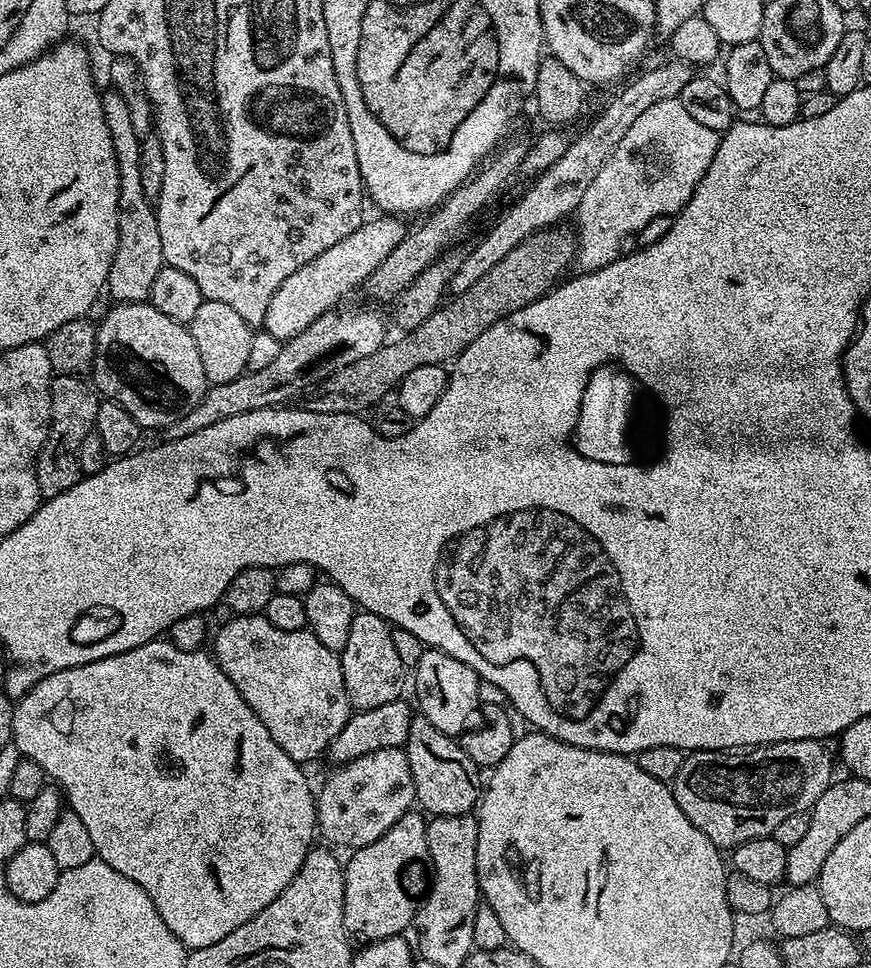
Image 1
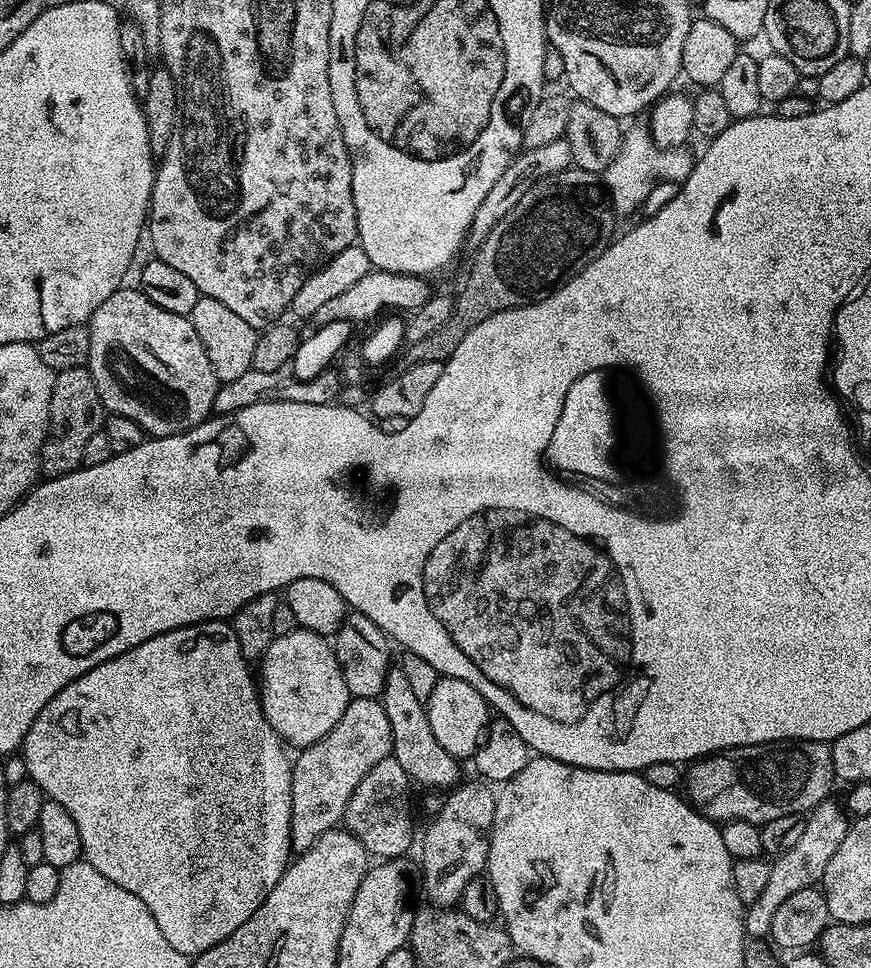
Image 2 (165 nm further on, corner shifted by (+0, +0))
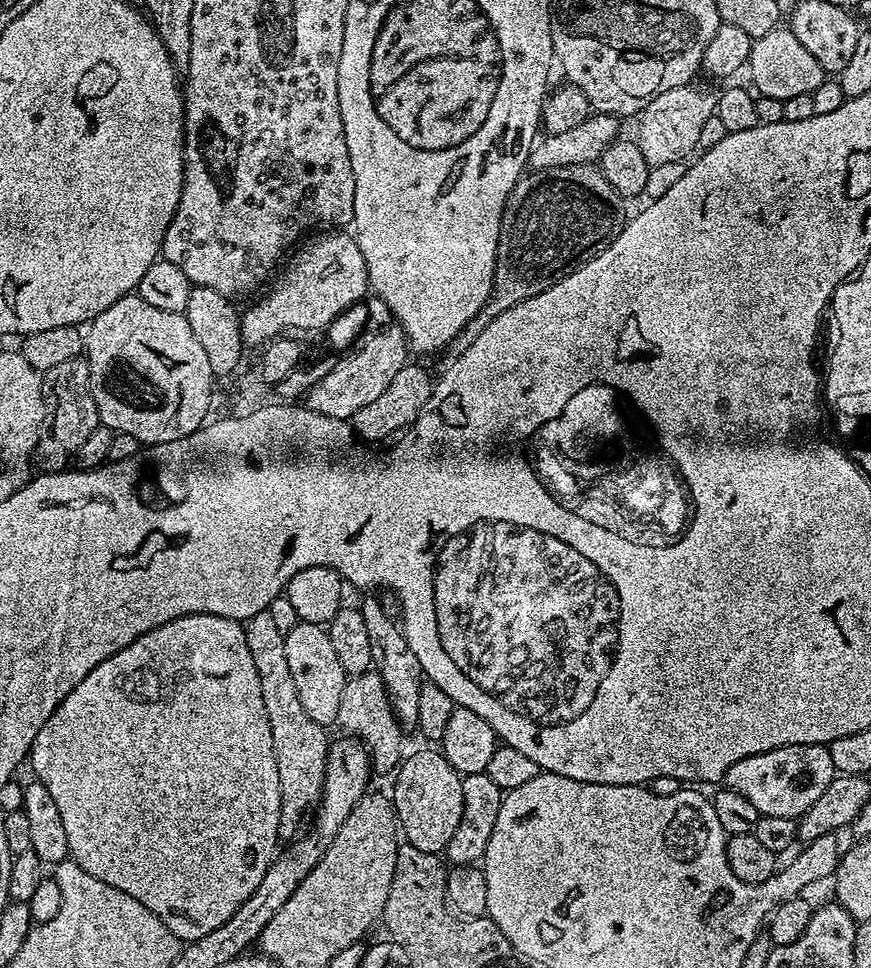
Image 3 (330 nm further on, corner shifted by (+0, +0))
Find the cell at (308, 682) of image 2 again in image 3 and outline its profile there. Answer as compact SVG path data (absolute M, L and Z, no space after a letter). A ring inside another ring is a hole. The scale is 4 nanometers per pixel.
M299 623L294 630L284 633L286 646L286 666L290 666L290 674L294 678L294 687L298 689L298 698L306 714L314 718L314 722L325 726L336 724L338 706L342 702L342 690L346 683L346 674L338 663L334 645L330 643L327 627L319 624Z

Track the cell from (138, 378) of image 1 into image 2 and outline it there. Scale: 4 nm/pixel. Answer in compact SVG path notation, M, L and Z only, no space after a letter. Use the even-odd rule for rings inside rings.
M122 286L110 294L110 298L106 298L89 318L86 327L90 334L90 354L86 367L94 378L98 398L111 415L138 422L138 426L152 438L177 436L213 415L218 381L191 319L170 314L170 310L162 310L162 306L154 306L139 287L128 287Z

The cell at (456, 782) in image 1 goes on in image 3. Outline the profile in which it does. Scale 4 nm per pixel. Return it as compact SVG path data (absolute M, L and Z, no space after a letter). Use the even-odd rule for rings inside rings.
M368 594L364 601L358 604L362 618L366 618L366 635L370 638L370 654L372 655L372 668L382 678L384 689L392 712L405 729L416 728L418 722L418 690L426 683L422 666L410 650L410 642L406 642L403 627L388 617L388 612L375 600L375 595Z

